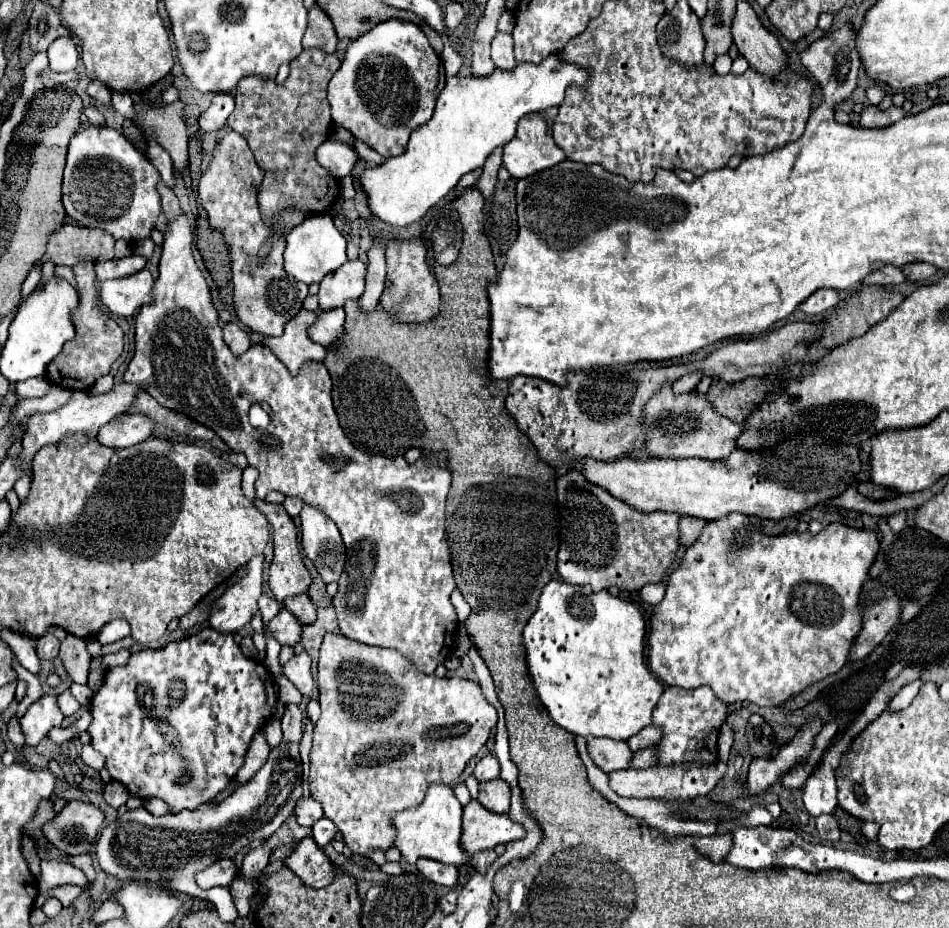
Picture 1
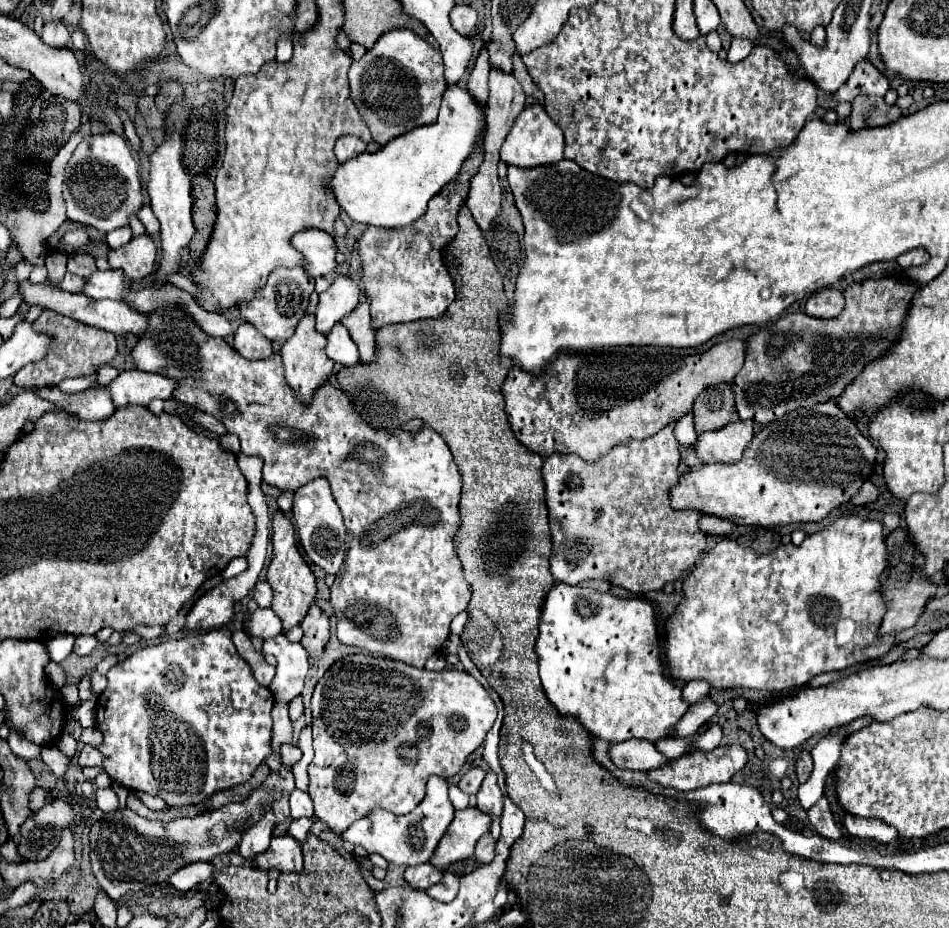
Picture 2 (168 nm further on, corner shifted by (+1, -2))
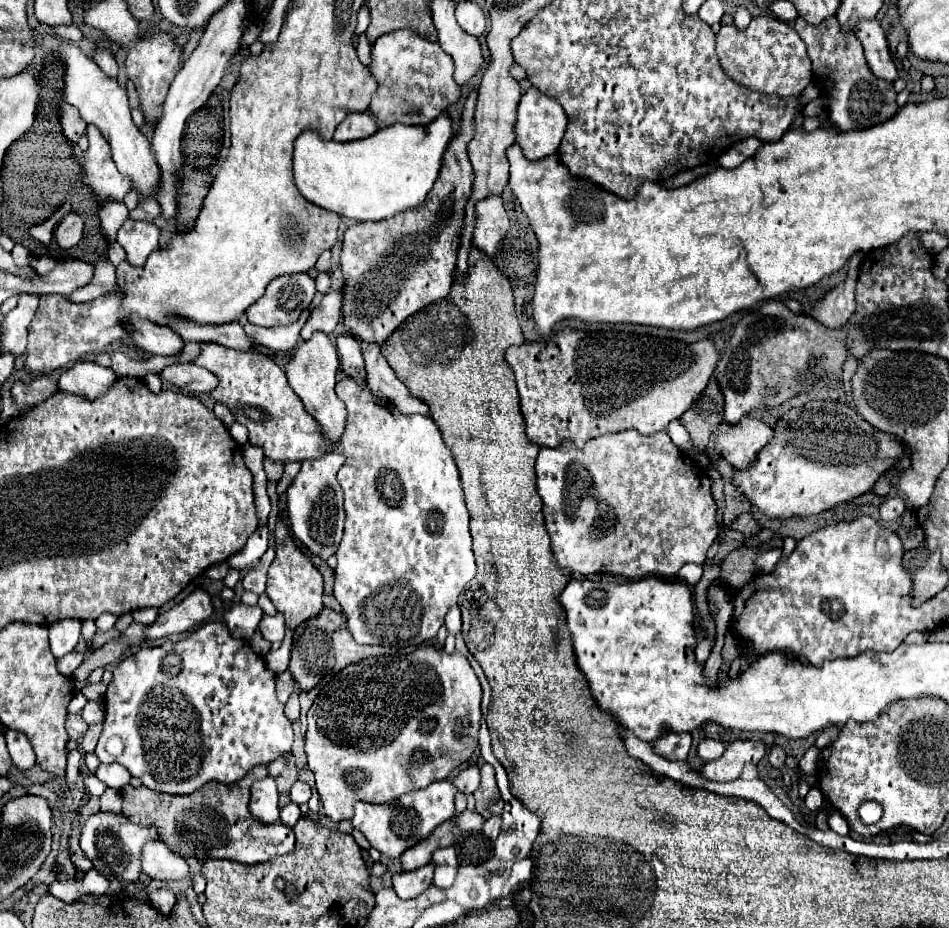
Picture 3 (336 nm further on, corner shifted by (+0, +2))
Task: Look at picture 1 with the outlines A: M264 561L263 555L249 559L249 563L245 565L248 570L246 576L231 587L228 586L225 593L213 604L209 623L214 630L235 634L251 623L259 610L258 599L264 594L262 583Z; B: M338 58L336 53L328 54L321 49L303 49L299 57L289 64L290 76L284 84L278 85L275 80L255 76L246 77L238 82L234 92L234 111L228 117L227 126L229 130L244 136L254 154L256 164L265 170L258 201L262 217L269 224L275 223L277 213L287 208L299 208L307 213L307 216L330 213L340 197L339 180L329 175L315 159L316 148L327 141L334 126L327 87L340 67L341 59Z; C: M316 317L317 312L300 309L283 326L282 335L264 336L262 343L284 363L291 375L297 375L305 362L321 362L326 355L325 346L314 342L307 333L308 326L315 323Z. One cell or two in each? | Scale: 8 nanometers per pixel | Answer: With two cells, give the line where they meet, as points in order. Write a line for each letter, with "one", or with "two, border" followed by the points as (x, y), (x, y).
A: one
B: one
C: one

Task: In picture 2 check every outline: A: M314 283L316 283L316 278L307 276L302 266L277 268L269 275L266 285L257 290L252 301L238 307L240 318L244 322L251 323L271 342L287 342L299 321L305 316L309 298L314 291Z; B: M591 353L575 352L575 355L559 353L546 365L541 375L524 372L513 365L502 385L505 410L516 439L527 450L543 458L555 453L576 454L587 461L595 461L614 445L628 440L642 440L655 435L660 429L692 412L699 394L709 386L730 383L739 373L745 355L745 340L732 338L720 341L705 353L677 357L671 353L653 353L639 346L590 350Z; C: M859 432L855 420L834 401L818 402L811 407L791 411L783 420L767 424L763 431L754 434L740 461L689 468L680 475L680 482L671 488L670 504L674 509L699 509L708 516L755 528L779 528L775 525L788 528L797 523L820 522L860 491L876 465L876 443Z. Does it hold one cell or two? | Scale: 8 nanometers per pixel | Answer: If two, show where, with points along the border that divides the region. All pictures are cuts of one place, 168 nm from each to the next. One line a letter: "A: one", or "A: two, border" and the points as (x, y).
A: one
B: one
C: one

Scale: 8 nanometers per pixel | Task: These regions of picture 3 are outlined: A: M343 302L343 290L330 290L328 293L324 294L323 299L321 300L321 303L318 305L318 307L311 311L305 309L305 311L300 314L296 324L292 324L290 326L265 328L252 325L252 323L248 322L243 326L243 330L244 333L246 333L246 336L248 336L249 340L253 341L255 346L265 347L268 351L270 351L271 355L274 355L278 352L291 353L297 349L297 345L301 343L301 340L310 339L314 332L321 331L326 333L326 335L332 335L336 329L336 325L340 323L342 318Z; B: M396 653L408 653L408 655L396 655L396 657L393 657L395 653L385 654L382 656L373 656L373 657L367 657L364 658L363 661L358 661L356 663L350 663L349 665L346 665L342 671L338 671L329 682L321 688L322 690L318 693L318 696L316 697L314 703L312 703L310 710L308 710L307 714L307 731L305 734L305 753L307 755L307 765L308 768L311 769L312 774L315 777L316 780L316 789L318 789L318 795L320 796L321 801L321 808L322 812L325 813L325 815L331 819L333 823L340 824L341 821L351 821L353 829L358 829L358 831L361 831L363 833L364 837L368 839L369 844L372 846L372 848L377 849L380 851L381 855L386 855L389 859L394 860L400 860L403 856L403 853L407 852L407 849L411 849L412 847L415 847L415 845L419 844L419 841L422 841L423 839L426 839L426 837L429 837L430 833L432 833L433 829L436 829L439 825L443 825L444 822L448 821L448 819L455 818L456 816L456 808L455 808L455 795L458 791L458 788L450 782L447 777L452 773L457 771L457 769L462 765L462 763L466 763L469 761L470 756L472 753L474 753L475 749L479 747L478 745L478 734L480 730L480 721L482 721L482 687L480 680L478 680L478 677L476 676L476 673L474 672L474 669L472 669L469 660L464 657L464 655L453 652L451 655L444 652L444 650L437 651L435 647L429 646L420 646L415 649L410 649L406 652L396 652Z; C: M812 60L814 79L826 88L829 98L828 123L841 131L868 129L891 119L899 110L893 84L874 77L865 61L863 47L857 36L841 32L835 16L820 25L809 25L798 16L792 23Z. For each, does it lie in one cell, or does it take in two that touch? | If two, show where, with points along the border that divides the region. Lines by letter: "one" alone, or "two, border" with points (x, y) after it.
A: two, border (310, 311), (301, 326), (299, 333), (301, 339)
B: two, border (446, 779), (433, 780), (423, 788), (387, 802), (360, 800), (354, 805), (351, 820)
C: one

